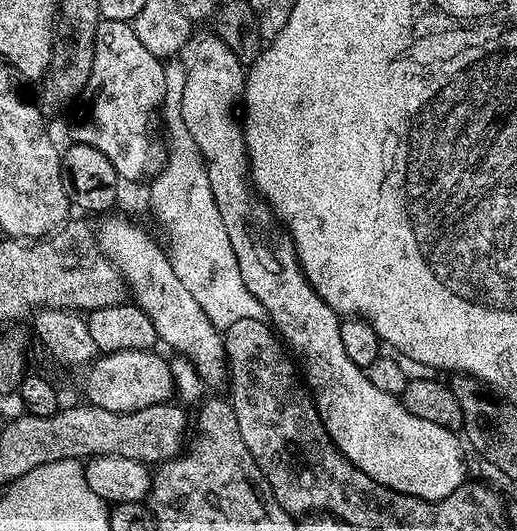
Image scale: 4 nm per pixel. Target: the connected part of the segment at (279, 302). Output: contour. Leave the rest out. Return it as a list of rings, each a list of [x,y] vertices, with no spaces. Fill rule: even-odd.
[[[209,34],[209,36],[197,46],[196,53],[192,56],[192,62],[190,61],[187,65],[185,89],[182,93],[181,106],[182,117],[183,121],[186,122],[186,128],[190,130],[190,135],[194,138],[195,145],[198,146],[198,150],[201,152],[201,158],[204,159],[205,172],[209,178],[210,190],[213,192],[214,204],[218,208],[218,215],[222,220],[222,226],[225,227],[226,235],[230,240],[230,246],[233,247],[234,258],[237,259],[238,271],[242,276],[242,282],[250,294],[262,304],[267,323],[271,325],[276,335],[279,336],[281,341],[286,345],[287,351],[294,357],[295,363],[302,373],[303,383],[306,385],[312,399],[316,401],[316,408],[320,411],[320,420],[324,423],[324,428],[328,431],[328,437],[332,439],[332,443],[336,445],[336,449],[340,451],[354,467],[366,473],[371,480],[378,482],[382,486],[386,486],[390,490],[400,492],[403,496],[413,496],[415,500],[427,500],[429,502],[445,500],[447,496],[454,494],[454,490],[458,490],[460,484],[465,483],[465,445],[457,433],[446,430],[442,426],[434,426],[434,422],[426,422],[422,418],[414,418],[414,414],[410,414],[406,410],[403,399],[385,394],[383,390],[378,390],[378,386],[374,386],[374,382],[370,382],[367,371],[358,366],[354,366],[354,362],[350,362],[350,357],[346,355],[346,350],[342,347],[342,334],[340,333],[341,317],[317,294],[314,290],[314,286],[310,286],[310,282],[304,277],[304,271],[300,269],[300,259],[296,256],[296,243],[292,241],[292,235],[288,232],[287,228],[284,227],[283,223],[277,219],[268,201],[256,191],[253,185],[248,167],[248,147],[246,146],[246,138],[244,137],[244,125],[241,117],[238,115],[238,109],[241,107],[242,97],[244,95],[245,79],[245,67],[230,50],[230,46],[226,46],[226,42],[222,42],[219,36]]]

